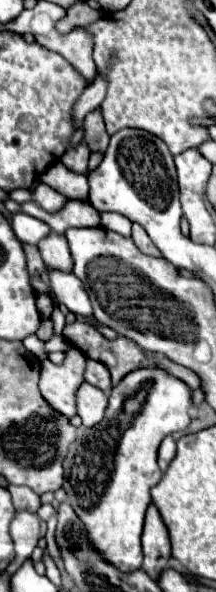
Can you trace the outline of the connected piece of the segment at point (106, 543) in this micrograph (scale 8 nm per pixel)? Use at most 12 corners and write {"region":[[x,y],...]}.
{"region":[[157,366],[111,390],[63,462],[95,548],[143,562],[157,450],[191,388]]}

